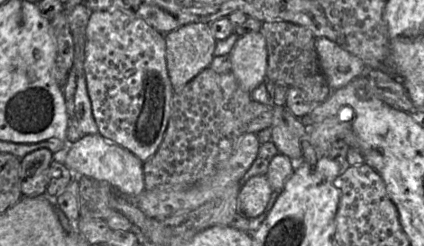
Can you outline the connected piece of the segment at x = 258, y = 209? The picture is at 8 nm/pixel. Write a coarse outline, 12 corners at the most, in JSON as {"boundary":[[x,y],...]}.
{"boundary":[[266,175],[241,184],[239,212],[261,215],[273,190]]}

